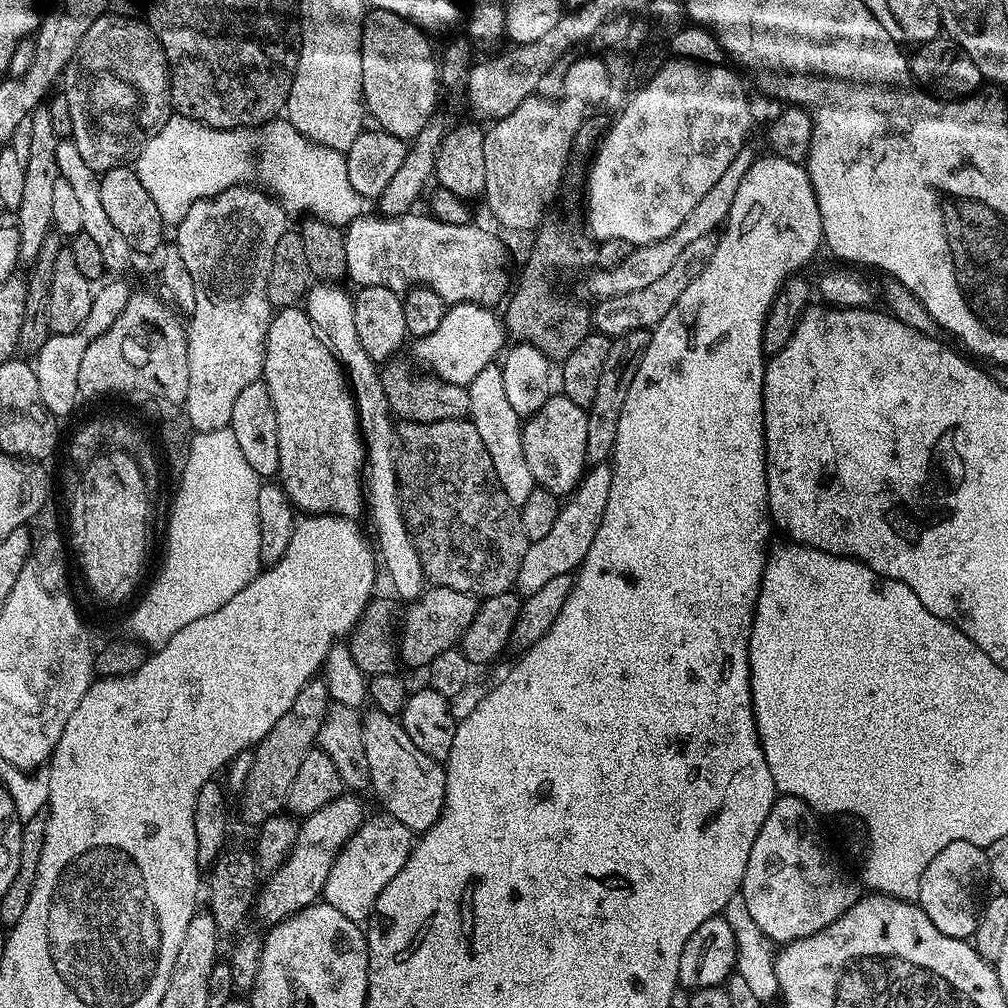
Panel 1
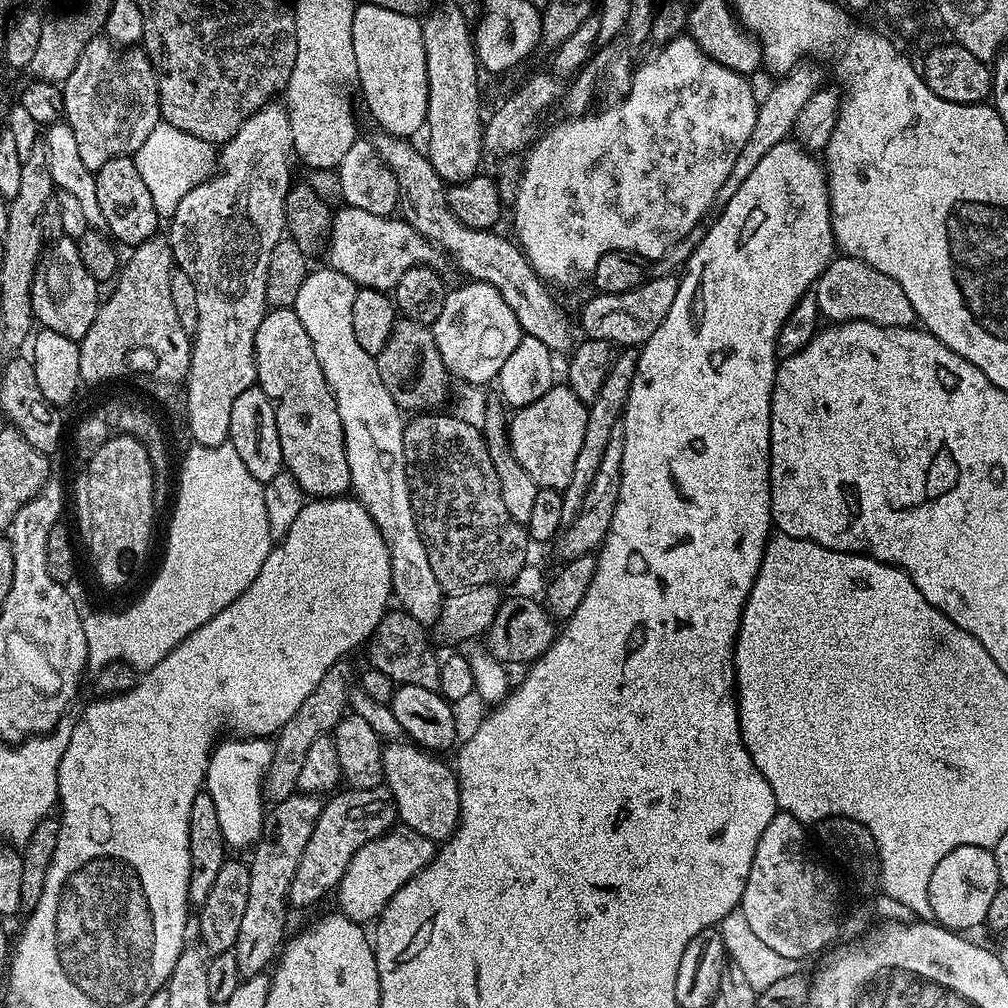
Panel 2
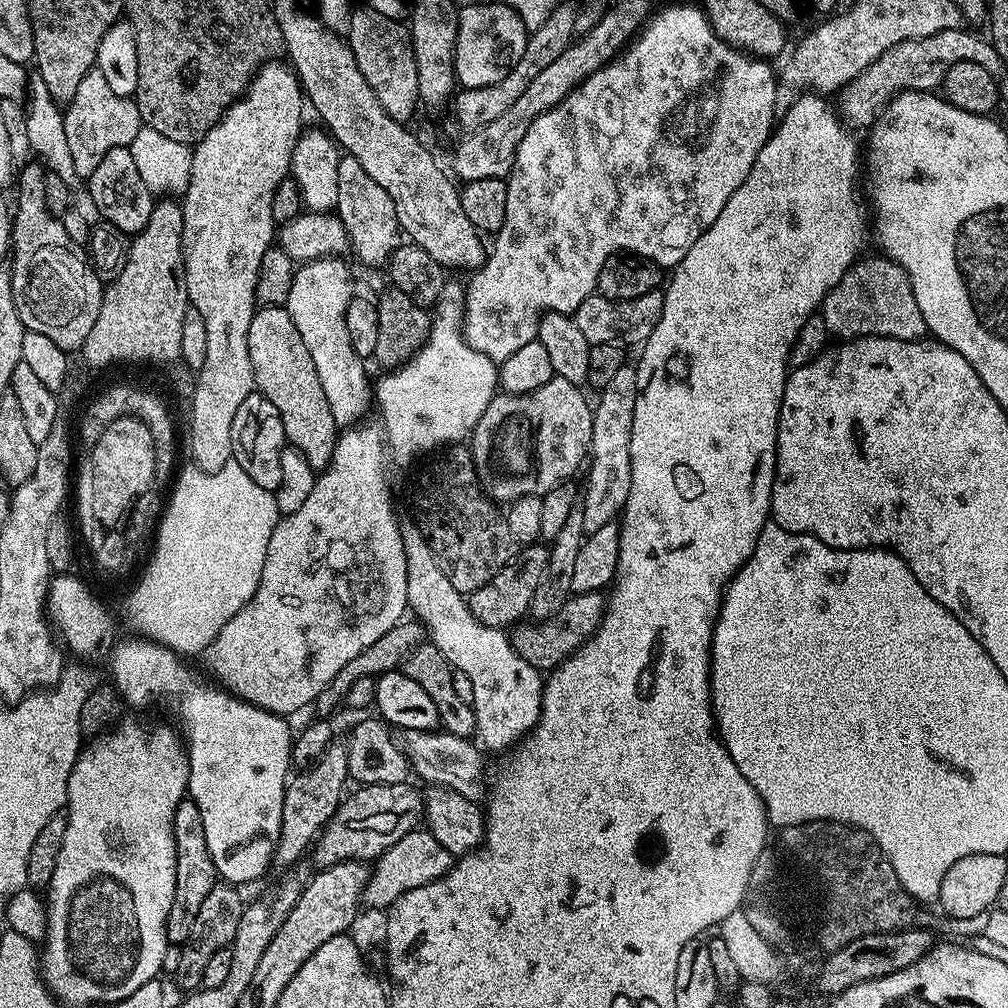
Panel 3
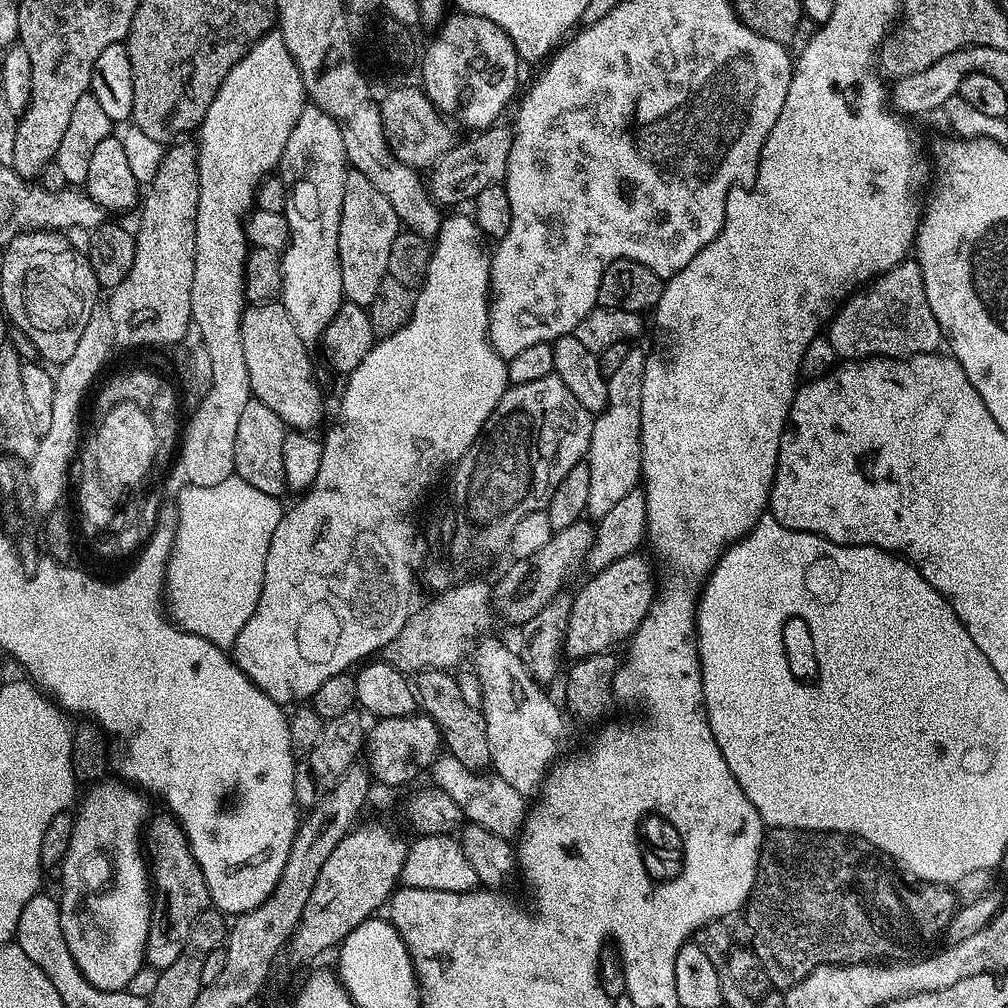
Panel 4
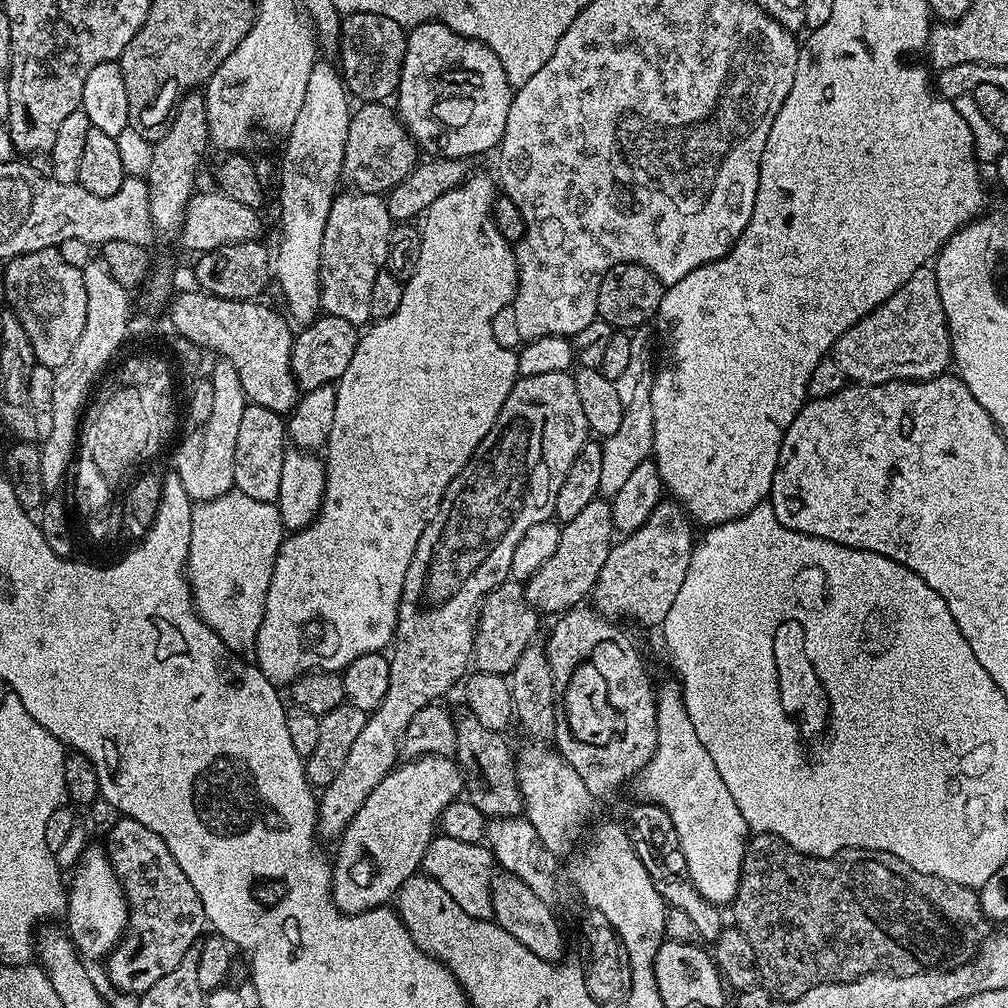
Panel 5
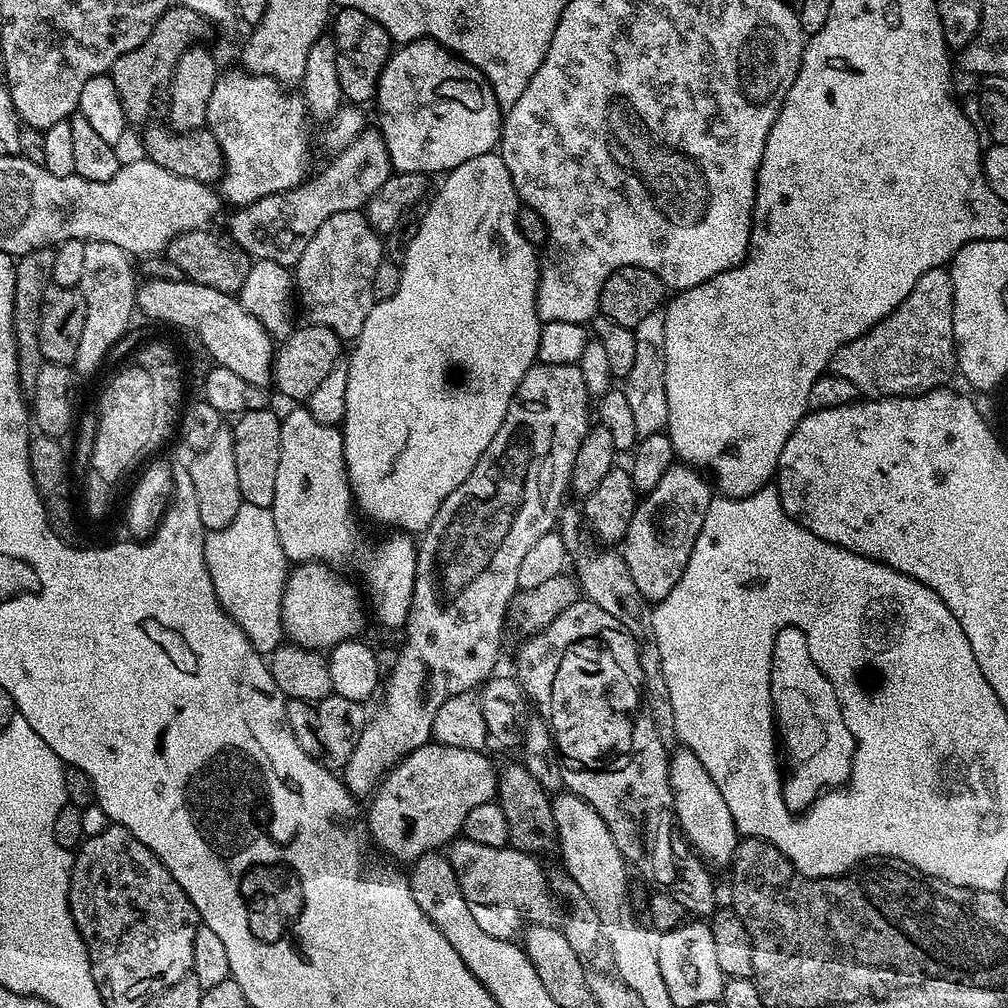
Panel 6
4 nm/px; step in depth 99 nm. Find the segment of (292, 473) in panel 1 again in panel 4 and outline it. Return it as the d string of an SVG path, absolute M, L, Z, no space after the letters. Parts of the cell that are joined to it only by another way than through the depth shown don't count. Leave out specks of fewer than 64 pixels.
M283 303L254 304L244 309L240 323L242 354L246 354L246 374L250 374L253 397L261 400L289 429L312 432L324 420L324 396L312 373L309 345L298 338L290 314Z

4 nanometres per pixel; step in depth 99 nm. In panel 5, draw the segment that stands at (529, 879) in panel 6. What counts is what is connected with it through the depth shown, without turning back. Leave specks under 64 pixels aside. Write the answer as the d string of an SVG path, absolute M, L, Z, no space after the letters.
M437 835L431 842L424 855L423 871L432 876L442 886L466 914L479 920L492 920L492 882L494 879L494 857L492 849L484 844L458 842L458 838Z

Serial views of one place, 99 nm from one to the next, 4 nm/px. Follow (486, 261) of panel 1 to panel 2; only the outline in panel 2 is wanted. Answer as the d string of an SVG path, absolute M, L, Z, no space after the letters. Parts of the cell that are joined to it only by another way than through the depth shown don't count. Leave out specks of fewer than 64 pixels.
M340 206L335 209L332 227L328 230L327 252L327 267L346 274L359 287L388 292L395 289L398 278L406 270L419 264L435 265L438 248L403 218L375 216L366 214L366 210Z

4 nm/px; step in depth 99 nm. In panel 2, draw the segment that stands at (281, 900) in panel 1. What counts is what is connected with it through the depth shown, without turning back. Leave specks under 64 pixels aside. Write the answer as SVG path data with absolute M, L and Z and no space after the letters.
M349 787L347 791L337 791L324 800L322 814L318 814L318 822L314 822L314 834L310 834L310 842L306 842L306 850L298 862L298 870L294 870L294 880L290 882L288 903L293 909L308 908L326 892L331 893L342 874L346 874L350 858L362 850L364 843L378 838L397 823L396 803L387 787Z

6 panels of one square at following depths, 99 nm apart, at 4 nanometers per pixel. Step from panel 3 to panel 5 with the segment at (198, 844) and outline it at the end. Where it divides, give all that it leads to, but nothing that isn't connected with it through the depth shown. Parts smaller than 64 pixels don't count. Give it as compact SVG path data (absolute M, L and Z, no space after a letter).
M120 818L106 834L108 850L106 857L116 871L116 878L124 887L124 897L128 900L128 928L121 941L112 949L107 957L108 980L116 988L124 992L139 994L150 990L154 982L166 978L186 958L191 948L197 947L198 941L206 932L206 913L202 906L202 898L198 898L198 890L194 890L190 878L182 872L182 866L174 860L174 854L166 846L166 842L154 830L146 830L142 822L134 822Z

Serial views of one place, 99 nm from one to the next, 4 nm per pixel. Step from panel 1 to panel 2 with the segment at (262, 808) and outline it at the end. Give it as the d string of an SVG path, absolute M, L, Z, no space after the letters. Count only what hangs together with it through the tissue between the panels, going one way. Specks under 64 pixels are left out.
M336 665L322 676L314 691L302 702L293 718L283 724L277 732L273 743L271 764L264 776L264 795L267 801L276 803L295 795L299 771L302 770L303 759L308 747L315 738L331 733L341 717L347 711L348 672L343 665Z

